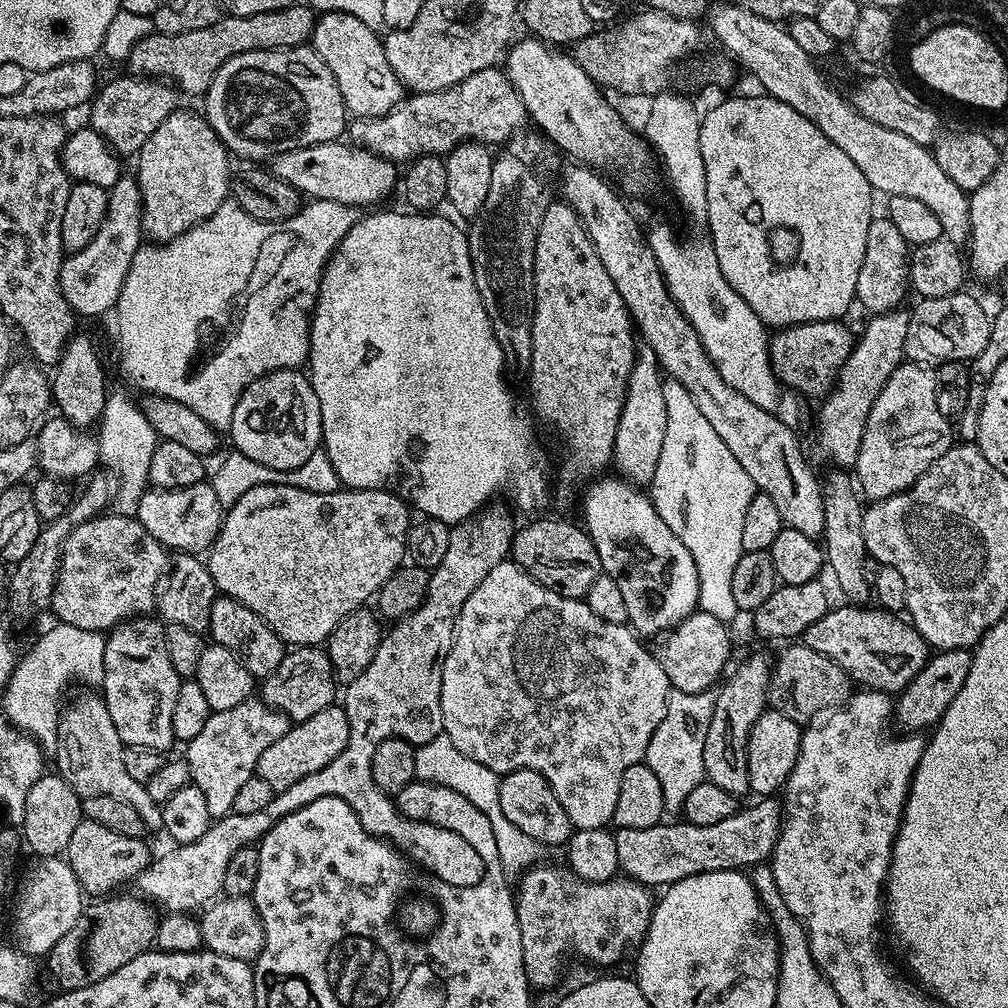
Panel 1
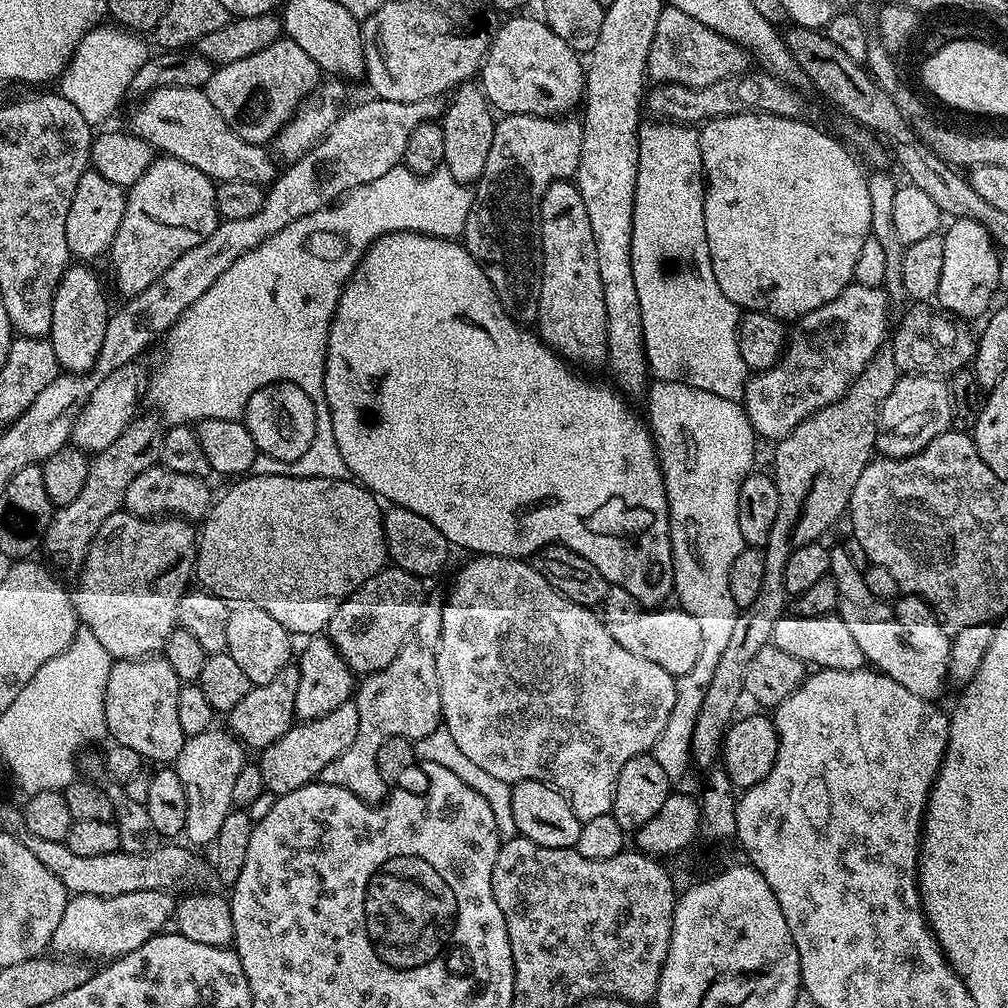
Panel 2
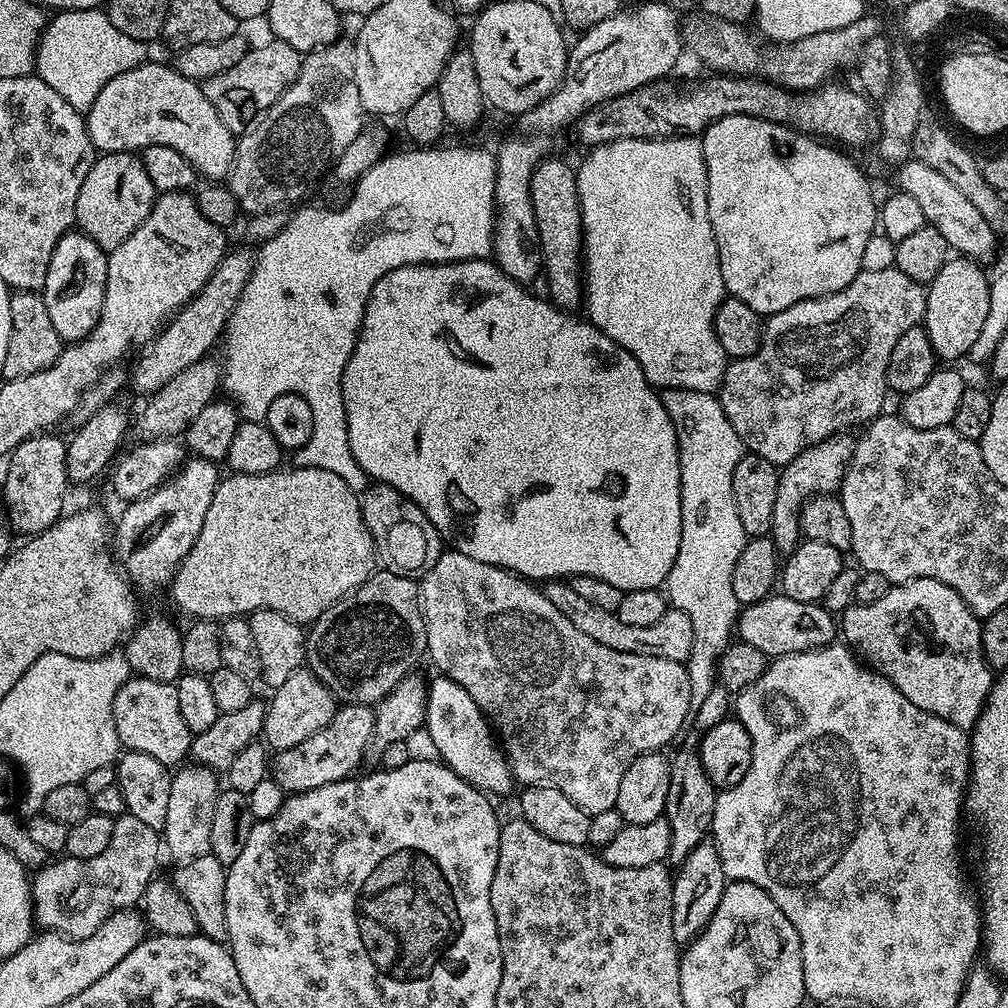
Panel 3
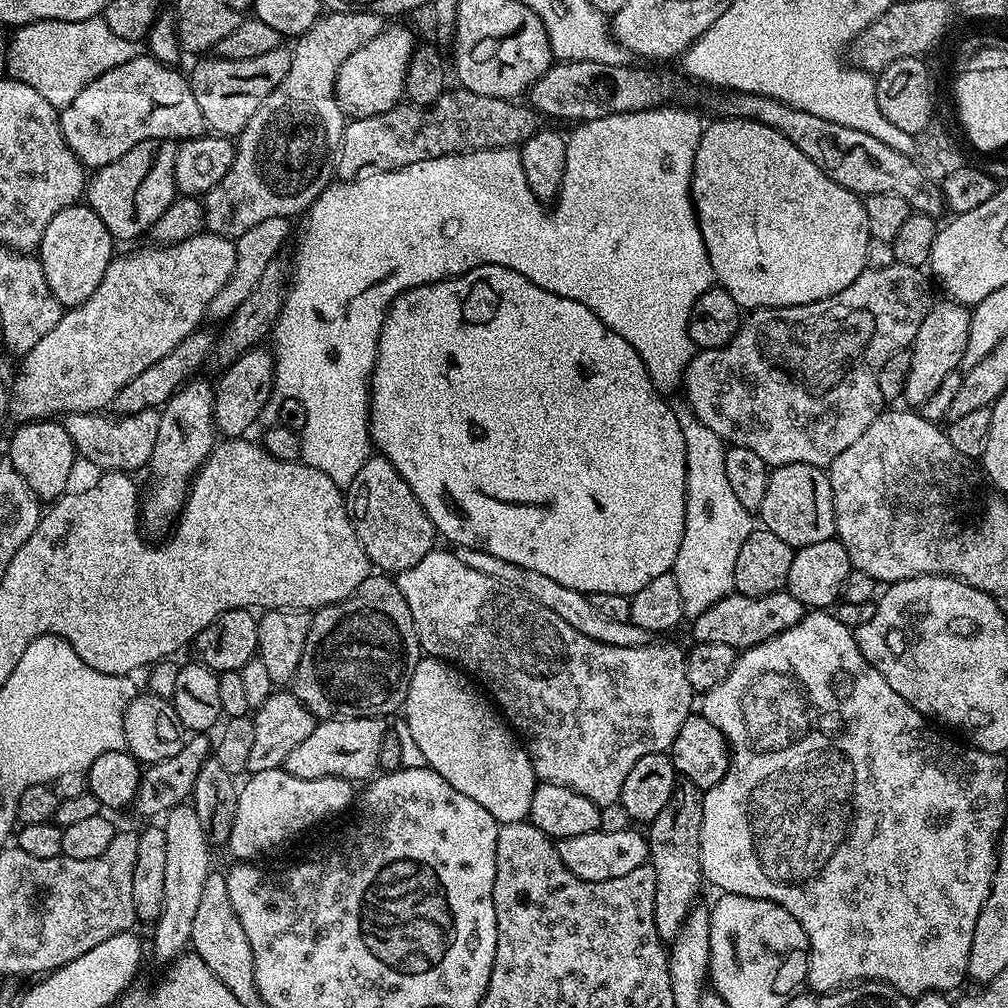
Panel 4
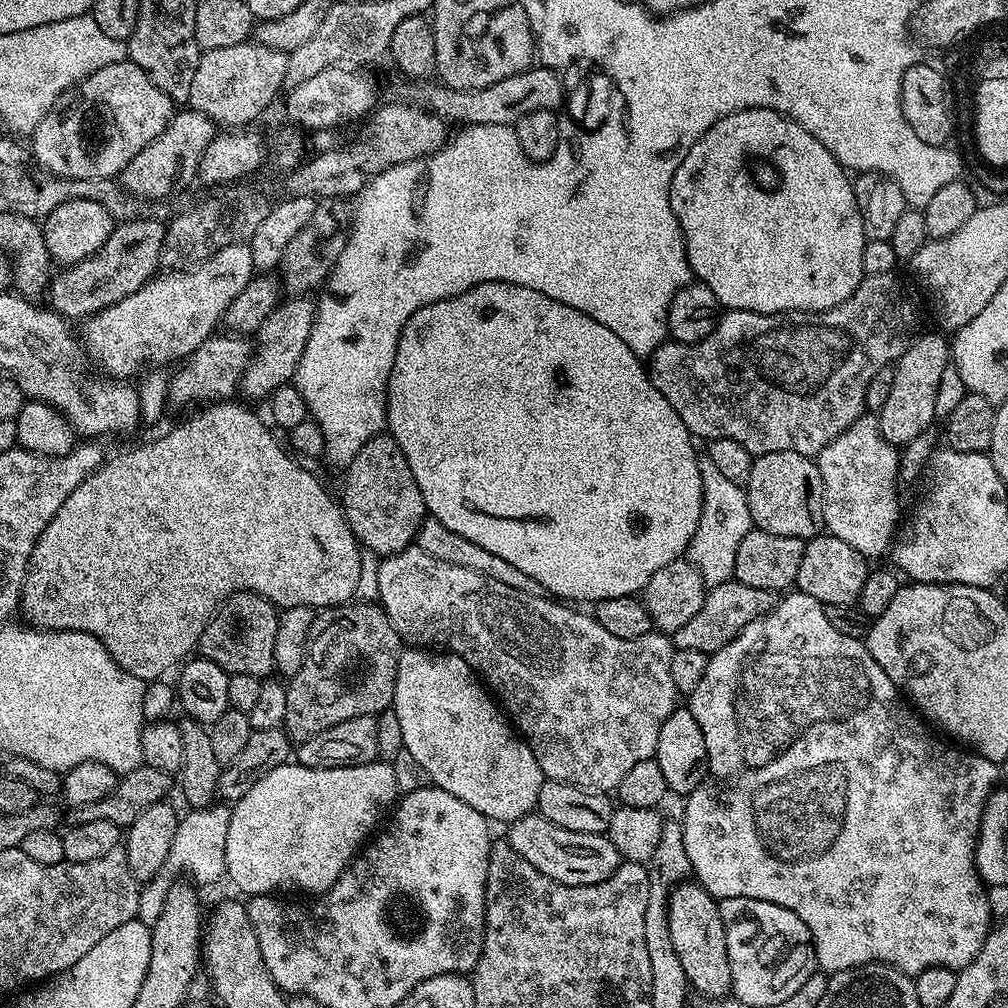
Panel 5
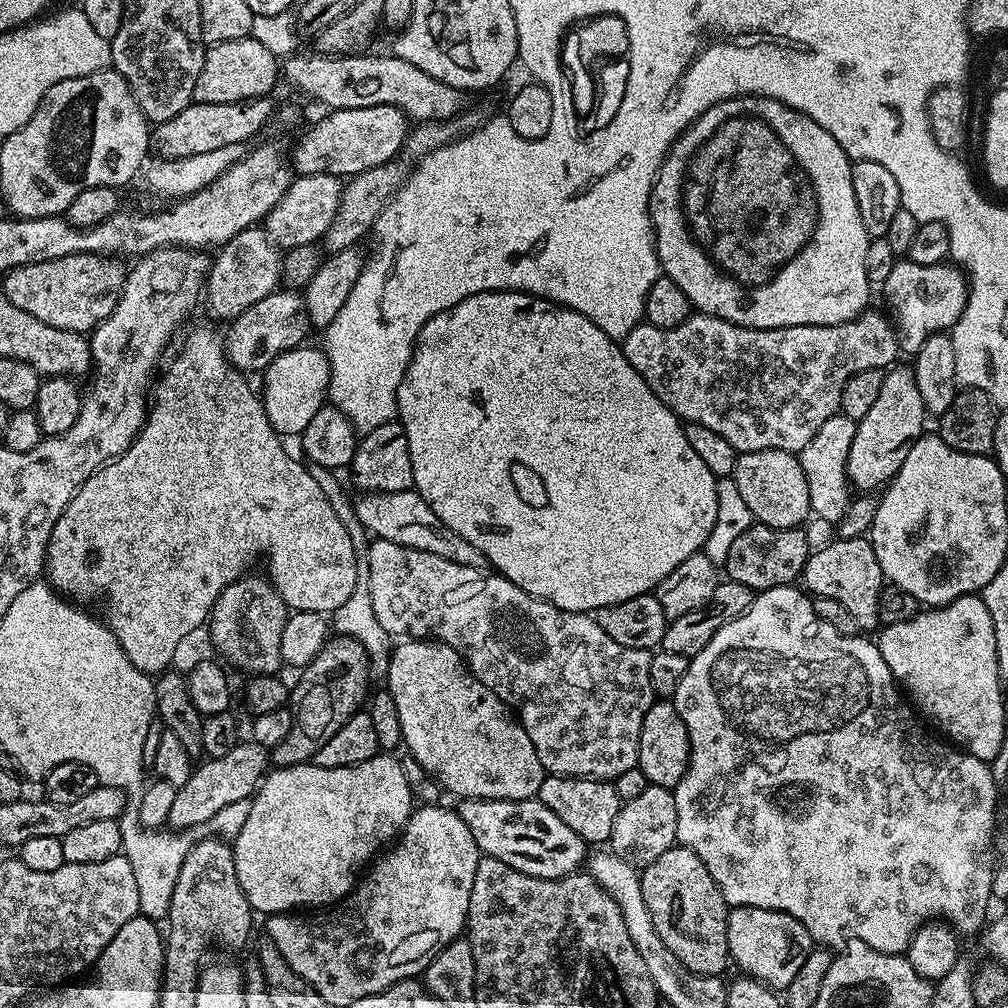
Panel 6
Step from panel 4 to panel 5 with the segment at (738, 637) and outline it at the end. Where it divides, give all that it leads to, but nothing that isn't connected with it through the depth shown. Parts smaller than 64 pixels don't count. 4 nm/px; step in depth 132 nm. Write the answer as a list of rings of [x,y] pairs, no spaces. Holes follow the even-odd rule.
[[[735,578],[721,584],[713,584],[707,589],[702,610],[698,610],[698,614],[694,614],[694,618],[690,618],[686,626],[671,633],[670,639],[676,648],[682,650],[698,650],[705,654],[717,652],[722,650],[722,646],[730,643],[746,626],[750,626],[750,622],[770,614],[777,599],[777,593],[758,590],[758,586],[746,586]]]

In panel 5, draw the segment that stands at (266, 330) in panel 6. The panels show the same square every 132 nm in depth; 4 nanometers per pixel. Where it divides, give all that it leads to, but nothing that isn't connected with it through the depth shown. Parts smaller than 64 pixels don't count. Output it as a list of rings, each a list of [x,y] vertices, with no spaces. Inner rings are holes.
[[[240,334],[220,335],[209,336],[206,342],[202,342],[202,346],[198,346],[198,350],[191,352],[175,369],[176,373],[171,373],[168,381],[168,402],[173,409],[176,407],[192,410],[197,406],[224,402],[237,395],[240,379],[252,357],[253,345],[249,341],[247,344],[244,341],[247,339]]]

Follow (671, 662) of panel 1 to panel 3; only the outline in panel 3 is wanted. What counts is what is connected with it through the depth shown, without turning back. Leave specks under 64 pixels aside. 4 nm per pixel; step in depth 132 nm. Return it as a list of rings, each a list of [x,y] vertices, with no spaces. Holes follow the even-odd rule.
[[[563,579],[547,581],[543,585],[542,591],[546,594],[546,598],[550,598],[550,602],[554,602],[554,606],[558,606],[558,610],[562,610],[562,614],[566,614],[566,618],[570,618],[570,622],[574,622],[574,626],[578,626],[578,630],[582,630],[582,634],[594,638],[594,642],[602,642],[602,646],[610,646],[610,650],[622,650],[626,654],[642,654],[643,656],[670,658],[684,662],[687,661],[690,650],[694,646],[694,626],[690,622],[690,618],[677,608],[669,607],[668,612],[662,614],[662,618],[658,618],[658,622],[654,622],[654,626],[626,626],[626,622],[620,621],[614,612],[601,610],[599,606],[594,606],[594,602],[586,602],[586,598],[574,594],[571,583],[565,582]]]

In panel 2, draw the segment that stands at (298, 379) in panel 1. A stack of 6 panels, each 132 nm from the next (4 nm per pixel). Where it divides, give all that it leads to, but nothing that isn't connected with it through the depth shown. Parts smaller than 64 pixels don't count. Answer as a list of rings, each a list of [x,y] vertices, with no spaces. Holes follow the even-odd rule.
[[[291,382],[267,384],[256,392],[247,393],[243,404],[244,416],[242,415],[242,422],[250,430],[250,438],[254,438],[257,453],[264,453],[271,456],[271,458],[280,460],[297,460],[302,458],[302,454],[306,450],[309,450],[310,444],[315,438],[316,405],[299,386]]]

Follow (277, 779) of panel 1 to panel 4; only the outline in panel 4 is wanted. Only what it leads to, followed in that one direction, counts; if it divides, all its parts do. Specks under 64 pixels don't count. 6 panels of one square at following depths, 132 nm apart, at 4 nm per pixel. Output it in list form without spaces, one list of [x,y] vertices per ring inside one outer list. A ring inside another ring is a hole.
[[[342,716],[324,718],[317,723],[314,734],[310,734],[290,754],[286,754],[285,772],[294,774],[294,778],[330,778],[337,776],[353,782],[367,782],[377,775],[380,763],[378,749],[386,731],[385,721],[379,716]]]

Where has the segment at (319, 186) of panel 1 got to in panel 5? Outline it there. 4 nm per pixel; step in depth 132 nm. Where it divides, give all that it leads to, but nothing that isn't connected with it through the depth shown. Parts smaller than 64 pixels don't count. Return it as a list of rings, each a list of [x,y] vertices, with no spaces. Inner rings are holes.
[[[125,58],[114,66],[102,66],[57,98],[46,118],[30,133],[30,156],[45,173],[67,180],[116,178],[142,146],[166,130],[173,115],[174,101]]]

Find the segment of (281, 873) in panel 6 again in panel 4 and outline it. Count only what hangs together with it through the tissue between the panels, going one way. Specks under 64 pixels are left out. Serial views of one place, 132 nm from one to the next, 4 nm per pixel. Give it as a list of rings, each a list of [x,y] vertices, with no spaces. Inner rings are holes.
[[[283,768],[274,770],[262,770],[253,772],[247,777],[249,780],[245,784],[239,785],[238,810],[234,814],[234,830],[230,830],[230,838],[226,845],[236,855],[235,859],[240,862],[252,862],[263,852],[268,852],[271,848],[280,848],[287,840],[292,840],[295,836],[300,836],[303,832],[311,830],[315,824],[320,824],[323,820],[328,820],[331,816],[336,816],[339,812],[347,813],[354,804],[353,781],[343,780],[337,776],[330,778],[294,778],[294,774],[285,772]]]

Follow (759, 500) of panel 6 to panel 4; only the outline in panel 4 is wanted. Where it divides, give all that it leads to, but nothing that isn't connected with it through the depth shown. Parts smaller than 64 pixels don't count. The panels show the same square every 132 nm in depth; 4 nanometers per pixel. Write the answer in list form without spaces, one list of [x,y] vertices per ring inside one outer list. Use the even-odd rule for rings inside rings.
[[[813,464],[775,465],[768,474],[766,494],[762,498],[758,520],[770,530],[770,534],[782,538],[782,542],[794,550],[833,539],[836,535],[836,519],[827,471]]]

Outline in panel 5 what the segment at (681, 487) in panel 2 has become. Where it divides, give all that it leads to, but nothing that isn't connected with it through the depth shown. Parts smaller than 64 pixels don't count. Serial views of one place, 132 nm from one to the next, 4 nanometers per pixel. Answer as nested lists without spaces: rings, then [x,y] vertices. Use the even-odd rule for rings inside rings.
[[[707,458],[700,460],[702,476],[702,514],[698,518],[698,530],[694,530],[694,538],[688,543],[686,558],[702,574],[705,585],[721,584],[734,577],[734,557],[738,554],[738,546],[746,534],[753,530],[752,515],[748,505],[747,491],[734,482],[726,482],[722,478],[714,462]]]

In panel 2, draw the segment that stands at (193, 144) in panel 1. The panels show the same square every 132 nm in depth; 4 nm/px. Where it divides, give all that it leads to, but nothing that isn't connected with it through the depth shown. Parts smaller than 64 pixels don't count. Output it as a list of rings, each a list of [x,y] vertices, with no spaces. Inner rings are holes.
[[[160,154],[152,161],[152,165],[134,182],[126,192],[128,201],[122,214],[122,226],[118,226],[118,234],[110,245],[112,251],[112,276],[116,279],[116,288],[121,297],[137,296],[162,275],[169,266],[186,250],[194,250],[198,242],[206,242],[210,234],[214,234],[218,223],[216,210],[216,184],[202,170],[190,166],[174,156]]]

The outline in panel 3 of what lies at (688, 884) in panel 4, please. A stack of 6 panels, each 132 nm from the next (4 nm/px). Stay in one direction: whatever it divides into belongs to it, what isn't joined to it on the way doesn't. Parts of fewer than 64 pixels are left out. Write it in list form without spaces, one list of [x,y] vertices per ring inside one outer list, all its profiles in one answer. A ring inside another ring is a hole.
[[[695,747],[678,749],[676,757],[673,755],[670,763],[670,791],[666,793],[664,816],[672,828],[668,860],[679,866],[694,850],[694,846],[702,843],[711,833],[718,790],[710,782],[710,778],[706,778],[706,770],[702,770],[700,754]]]

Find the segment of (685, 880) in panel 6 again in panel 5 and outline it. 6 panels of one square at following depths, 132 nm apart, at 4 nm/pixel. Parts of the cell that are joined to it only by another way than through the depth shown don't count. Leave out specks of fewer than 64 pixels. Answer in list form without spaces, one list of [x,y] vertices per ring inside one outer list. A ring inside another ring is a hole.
[[[695,882],[677,884],[668,895],[668,921],[670,942],[674,942],[674,951],[678,954],[678,962],[682,962],[691,991],[701,992],[701,997],[710,1000],[725,999],[731,993],[732,979],[726,930],[716,897]]]

